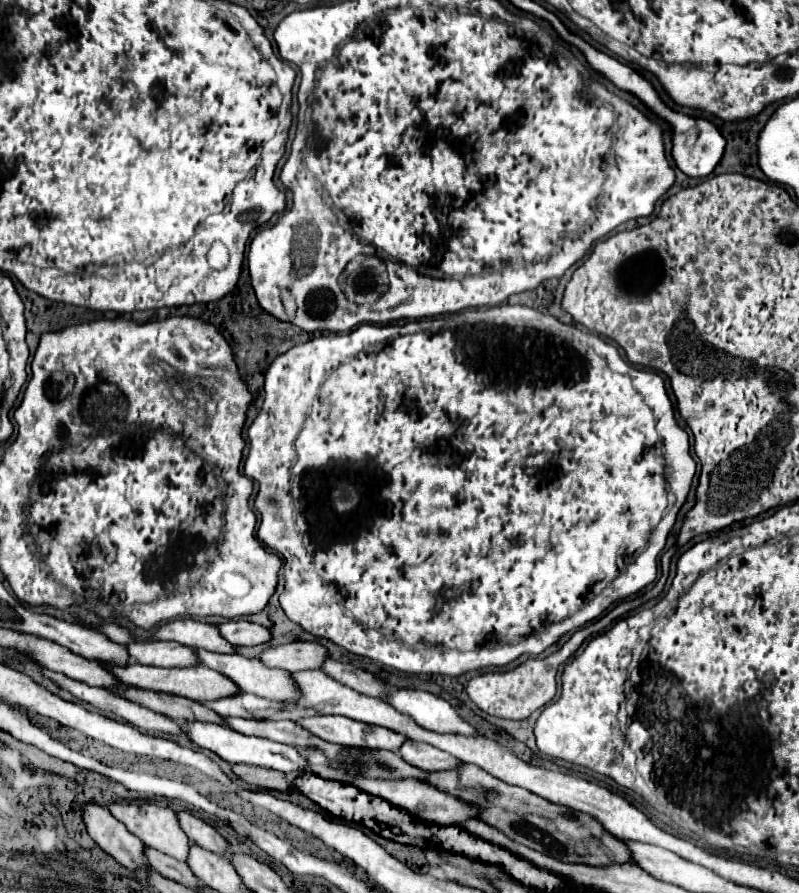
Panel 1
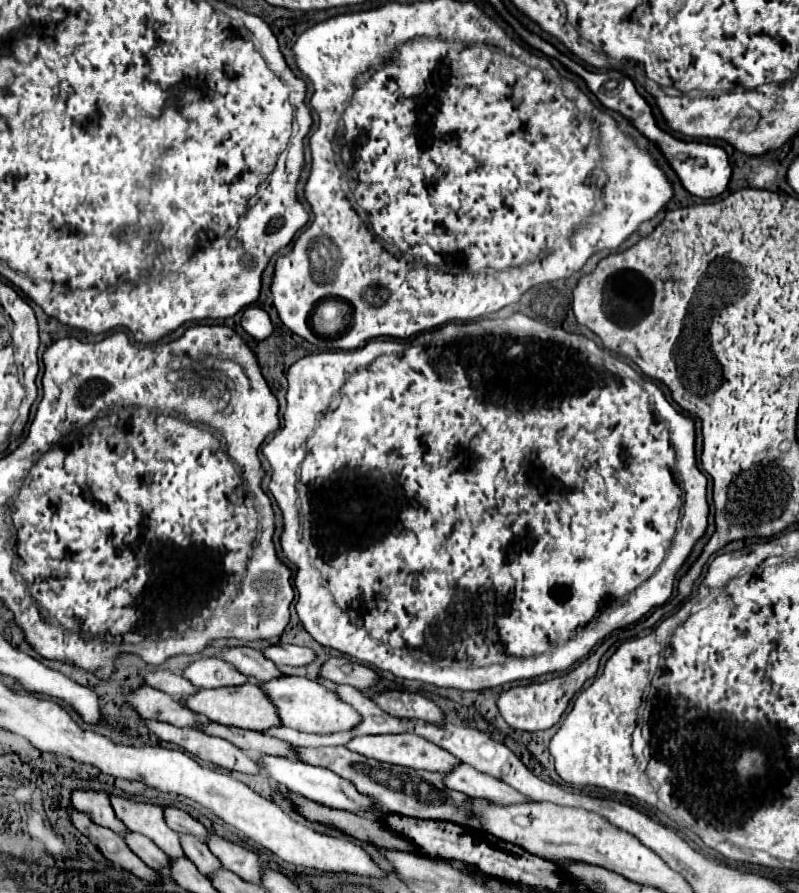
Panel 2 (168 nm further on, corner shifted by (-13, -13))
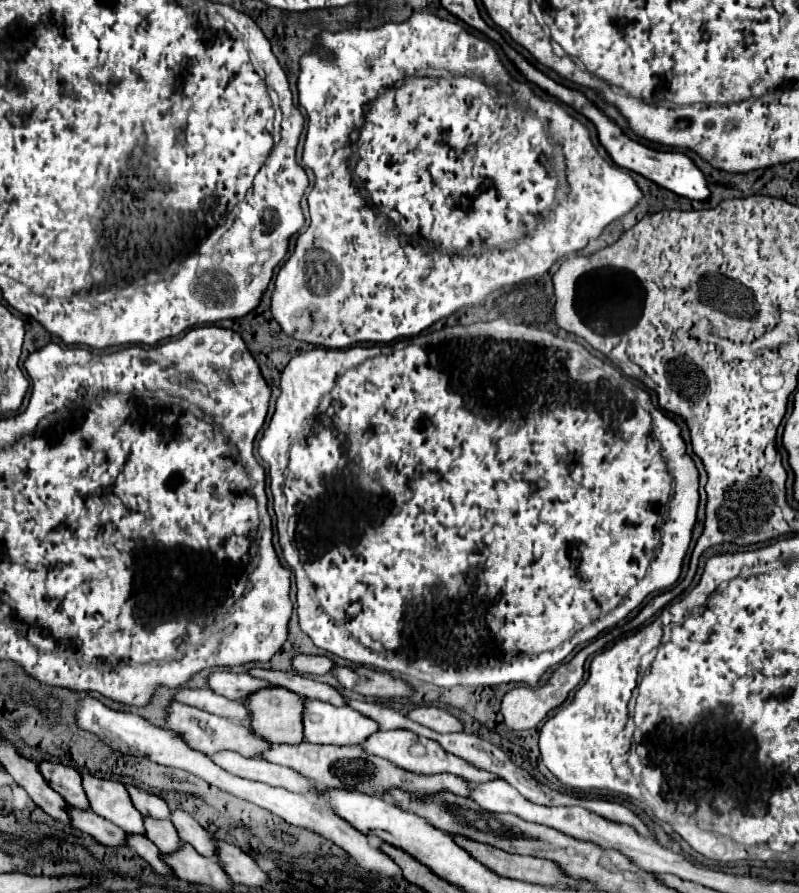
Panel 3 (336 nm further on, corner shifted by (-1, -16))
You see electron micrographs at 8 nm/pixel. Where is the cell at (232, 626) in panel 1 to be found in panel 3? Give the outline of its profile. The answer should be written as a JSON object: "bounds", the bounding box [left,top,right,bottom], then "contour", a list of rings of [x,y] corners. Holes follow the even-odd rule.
{"bounds":[292,654,336,674],"contour":[[[300,654],[292,660],[292,664],[294,664],[294,670],[300,674],[330,674],[336,668],[336,664],[326,656],[304,656],[304,654]]]}

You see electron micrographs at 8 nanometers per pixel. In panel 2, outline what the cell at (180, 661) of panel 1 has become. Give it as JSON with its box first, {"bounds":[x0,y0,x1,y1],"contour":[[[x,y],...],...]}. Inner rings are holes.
{"bounds":[182,657,248,689],"contour":[[[204,657],[188,667],[184,667],[182,675],[196,685],[198,689],[216,689],[216,687],[230,687],[230,685],[244,685],[248,679],[246,675],[238,673],[232,665],[216,657]]]}

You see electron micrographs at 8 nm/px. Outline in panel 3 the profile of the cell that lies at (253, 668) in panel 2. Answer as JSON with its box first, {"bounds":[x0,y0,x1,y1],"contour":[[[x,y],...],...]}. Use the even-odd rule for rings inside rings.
{"bounds":[250,670,346,706],"contour":[[[250,670],[252,676],[268,680],[276,686],[282,688],[290,688],[292,692],[304,696],[304,698],[314,698],[314,700],[322,700],[322,702],[330,702],[334,706],[346,706],[346,698],[332,686],[316,682],[304,674],[298,672],[274,672],[274,670]]]}

